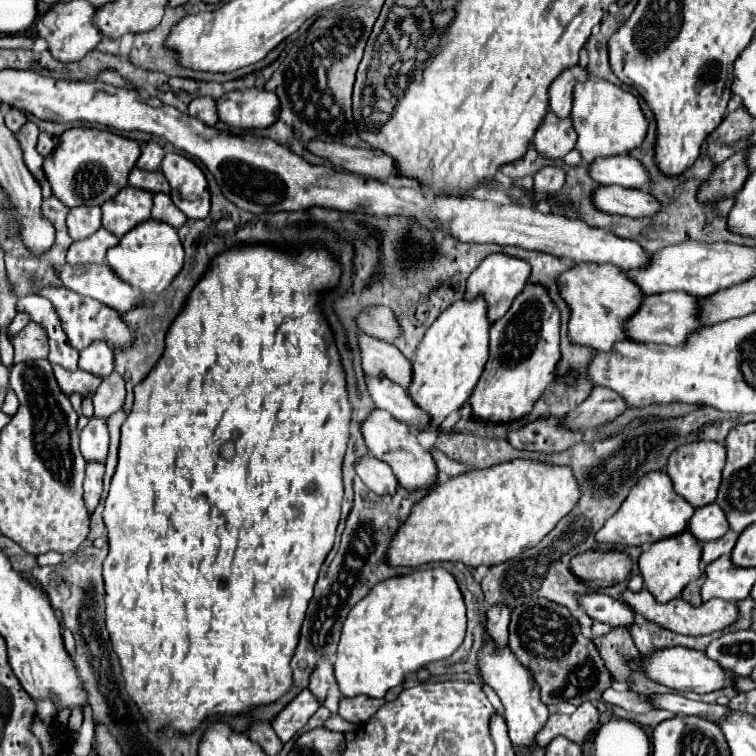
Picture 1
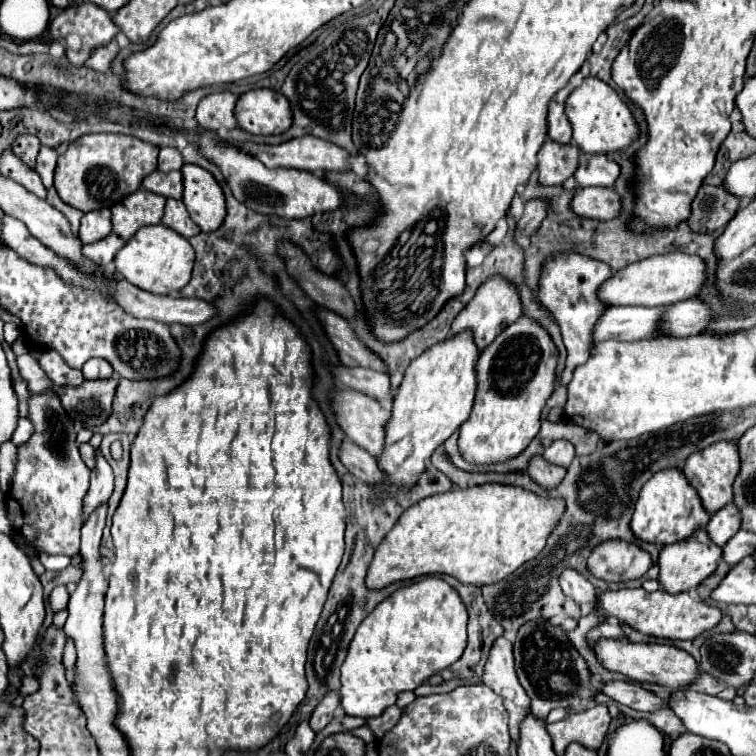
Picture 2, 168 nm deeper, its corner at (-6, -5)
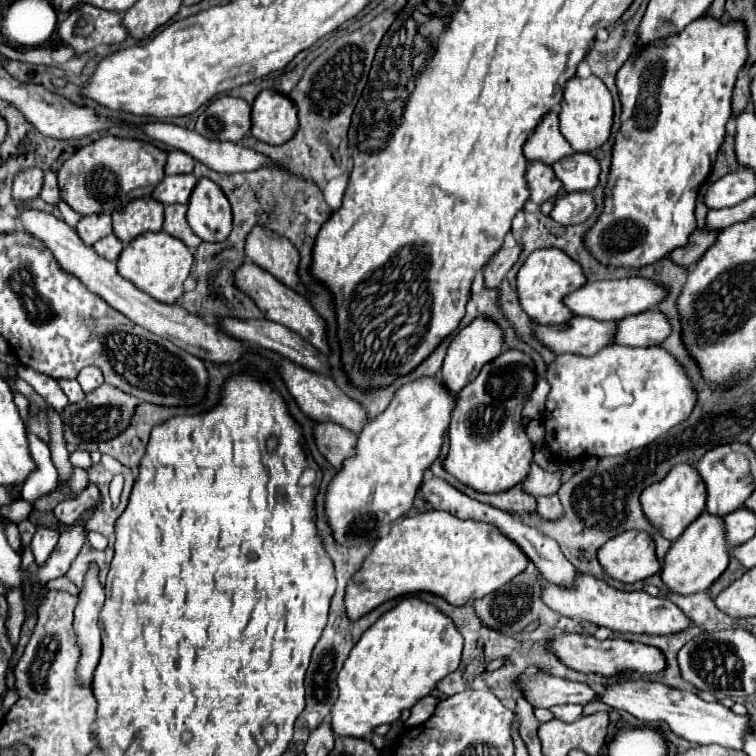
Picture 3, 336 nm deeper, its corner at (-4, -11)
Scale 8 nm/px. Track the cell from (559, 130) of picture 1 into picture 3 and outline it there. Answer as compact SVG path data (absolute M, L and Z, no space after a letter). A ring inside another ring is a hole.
M530 163L526 171L526 183L530 189L530 201L538 205L556 197L558 191L562 189L560 179L552 175L552 167L544 167L542 163Z

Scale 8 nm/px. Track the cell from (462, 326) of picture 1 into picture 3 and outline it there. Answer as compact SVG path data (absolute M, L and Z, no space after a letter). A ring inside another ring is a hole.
M434 377L416 379L400 387L388 409L360 431L354 457L344 459L324 499L324 513L338 545L374 543L392 521L408 513L426 467L440 455L454 401L456 397Z

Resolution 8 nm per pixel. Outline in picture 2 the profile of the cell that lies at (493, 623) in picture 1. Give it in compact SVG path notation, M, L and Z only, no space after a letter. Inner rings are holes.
M504 635L498 637L490 649L490 657L482 673L482 683L504 699L504 705L510 713L510 735L514 741L518 741L518 725L526 715L530 699L514 671L512 643Z

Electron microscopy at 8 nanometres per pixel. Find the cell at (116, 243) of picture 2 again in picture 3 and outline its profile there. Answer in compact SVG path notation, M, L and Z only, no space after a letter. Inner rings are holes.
M108 235L108 237L100 239L100 241L96 241L94 249L96 249L104 259L116 261L118 255L120 255L120 251L124 249L124 245L122 245L122 241L120 241L116 235Z

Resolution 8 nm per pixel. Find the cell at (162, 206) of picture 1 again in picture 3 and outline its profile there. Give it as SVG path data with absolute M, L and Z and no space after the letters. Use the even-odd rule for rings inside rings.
M168 205L166 207L166 217L164 217L164 231L170 233L172 237L178 237L184 241L190 249L196 249L202 239L190 229L186 221L186 205Z

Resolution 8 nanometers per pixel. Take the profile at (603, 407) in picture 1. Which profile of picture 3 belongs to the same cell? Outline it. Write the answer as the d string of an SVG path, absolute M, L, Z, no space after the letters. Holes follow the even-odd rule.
M532 469L530 475L522 481L522 491L532 495L532 497L546 497L546 495L554 495L560 487L560 471L558 473L550 473L544 469Z

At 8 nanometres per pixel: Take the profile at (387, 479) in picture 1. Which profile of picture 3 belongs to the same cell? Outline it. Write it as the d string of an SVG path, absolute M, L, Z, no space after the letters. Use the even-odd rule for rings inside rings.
M314 421L312 427L312 435L316 441L318 451L336 467L342 467L342 459L352 455L354 445L356 445L356 433L352 433L350 429L338 425L338 423L330 423L330 421Z

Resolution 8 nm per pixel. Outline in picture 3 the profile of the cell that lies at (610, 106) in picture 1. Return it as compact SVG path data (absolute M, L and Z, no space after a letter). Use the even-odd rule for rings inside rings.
M590 75L586 79L582 77L568 79L564 87L564 101L560 111L560 131L568 139L574 151L588 153L592 149L598 149L610 137L612 115L614 115L612 95L608 87L602 83L602 79L598 79L596 75Z

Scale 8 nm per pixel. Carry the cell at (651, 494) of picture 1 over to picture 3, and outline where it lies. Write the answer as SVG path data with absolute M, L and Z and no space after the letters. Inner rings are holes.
M676 465L660 483L654 483L640 495L640 503L644 507L644 513L648 515L648 521L668 541L676 541L684 533L684 529L706 509L706 485L692 465Z

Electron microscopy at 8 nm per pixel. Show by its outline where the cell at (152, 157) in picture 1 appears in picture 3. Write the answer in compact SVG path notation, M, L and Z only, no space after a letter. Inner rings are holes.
M170 151L168 153L168 163L166 163L166 175L174 175L174 173L190 173L194 169L196 161L182 153L182 151Z

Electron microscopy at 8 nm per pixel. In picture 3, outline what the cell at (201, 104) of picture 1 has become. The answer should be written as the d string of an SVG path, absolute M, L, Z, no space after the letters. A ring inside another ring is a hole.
M224 95L206 107L206 111L196 119L194 129L206 139L240 143L246 135L250 135L250 111L252 105L244 99Z

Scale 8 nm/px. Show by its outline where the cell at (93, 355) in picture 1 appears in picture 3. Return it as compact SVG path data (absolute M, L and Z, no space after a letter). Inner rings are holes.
M84 367L78 375L78 383L82 385L84 393L90 393L94 389L98 389L102 383L104 383L104 377L102 377L102 371L98 367Z

